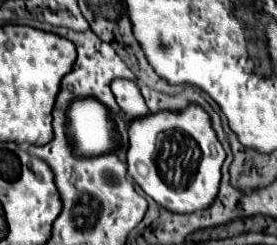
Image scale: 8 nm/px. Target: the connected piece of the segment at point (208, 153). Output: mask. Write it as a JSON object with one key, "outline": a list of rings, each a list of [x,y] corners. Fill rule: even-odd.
{"outline":[[[113,81],[111,91],[129,123],[129,175],[139,187],[155,199],[161,207],[175,213],[195,213],[207,209],[217,193],[221,181],[221,165],[225,161],[223,145],[211,127],[209,115],[199,105],[189,105],[185,111],[163,111],[149,115],[149,107],[133,81]]]}

